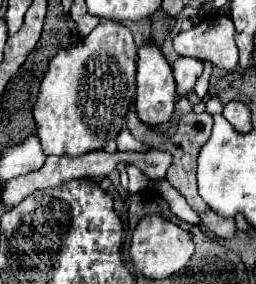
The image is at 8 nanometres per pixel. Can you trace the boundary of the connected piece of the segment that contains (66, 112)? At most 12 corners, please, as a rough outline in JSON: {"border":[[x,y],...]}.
{"border":[[126,26],[52,58],[34,104],[46,156],[116,140],[136,98]]}

